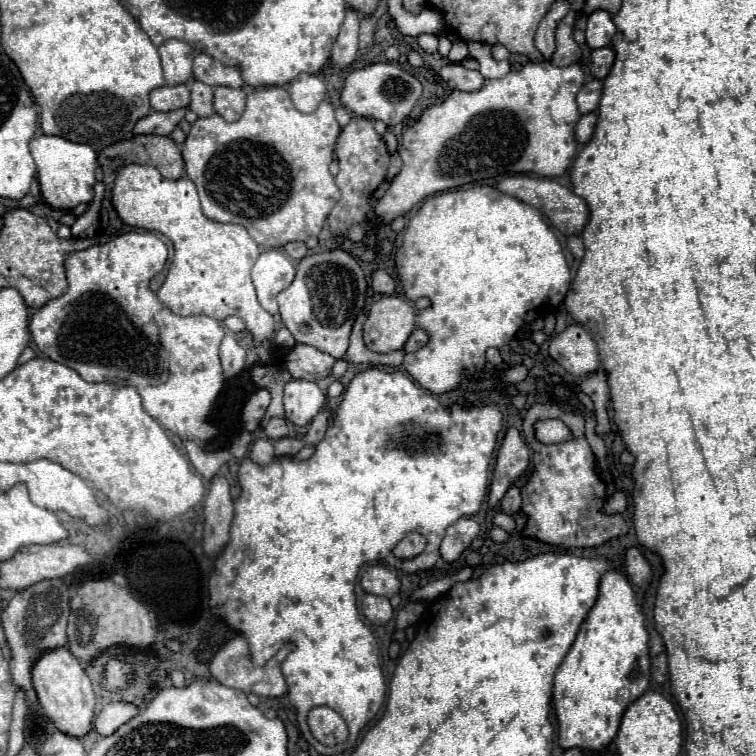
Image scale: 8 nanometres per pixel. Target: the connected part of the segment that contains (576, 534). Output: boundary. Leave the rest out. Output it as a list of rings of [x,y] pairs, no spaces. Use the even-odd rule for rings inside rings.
[[[550,400],[546,404],[534,404],[522,424],[524,438],[534,452],[536,466],[520,488],[522,510],[526,516],[524,536],[536,538],[540,542],[564,548],[586,548],[600,546],[612,538],[624,536],[628,532],[628,522],[622,514],[606,514],[606,484],[596,472],[596,458],[590,444],[584,438],[584,418],[574,412],[564,412],[558,402]],[[544,418],[560,418],[574,432],[574,440],[560,444],[540,444],[534,438],[534,422]],[[598,490],[598,500],[596,500]]]

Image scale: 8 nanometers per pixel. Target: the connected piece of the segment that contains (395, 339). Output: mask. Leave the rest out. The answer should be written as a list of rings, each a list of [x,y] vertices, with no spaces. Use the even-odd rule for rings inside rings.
[[[382,296],[364,322],[364,342],[372,352],[394,352],[414,330],[414,308],[398,296]]]

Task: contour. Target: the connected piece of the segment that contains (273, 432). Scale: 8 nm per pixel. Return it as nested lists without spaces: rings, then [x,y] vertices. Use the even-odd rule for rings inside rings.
[[[272,418],[272,420],[268,420],[268,424],[264,426],[264,434],[266,434],[270,440],[278,440],[278,438],[286,436],[286,434],[288,434],[286,420],[284,420],[284,418]]]

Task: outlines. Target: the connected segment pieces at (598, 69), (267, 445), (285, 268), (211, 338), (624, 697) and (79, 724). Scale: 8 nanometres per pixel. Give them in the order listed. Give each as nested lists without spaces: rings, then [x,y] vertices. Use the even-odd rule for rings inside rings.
[[[610,46],[606,48],[598,48],[590,54],[590,74],[596,78],[596,80],[604,80],[612,68],[612,62],[614,62],[614,52]]]
[[[260,438],[250,448],[250,458],[256,460],[256,464],[268,464],[268,460],[274,458],[274,446],[268,438]]]
[[[264,250],[252,268],[252,282],[258,292],[258,302],[270,312],[278,312],[276,296],[290,286],[292,262],[282,250]]]
[[[128,232],[106,244],[72,252],[64,260],[68,278],[66,294],[50,300],[32,314],[30,334],[42,354],[76,370],[84,380],[134,386],[142,398],[144,412],[156,418],[172,434],[188,440],[210,440],[216,434],[216,428],[208,424],[206,418],[224,384],[218,356],[218,348],[224,338],[224,326],[204,314],[178,316],[158,300],[148,284],[152,276],[162,272],[166,260],[166,244],[152,232]]]
[[[608,572],[600,580],[600,594],[594,608],[588,612],[580,626],[580,632],[562,660],[554,676],[554,710],[558,720],[558,742],[564,750],[580,748],[584,752],[602,752],[616,738],[624,710],[640,698],[650,684],[650,656],[648,656],[648,632],[644,626],[644,614],[636,600],[632,584],[620,572]]]
[[[52,648],[40,654],[32,666],[32,686],[38,696],[38,704],[52,726],[70,736],[84,736],[92,730],[94,722],[94,690],[92,682],[80,664],[80,660],[66,648]]]

